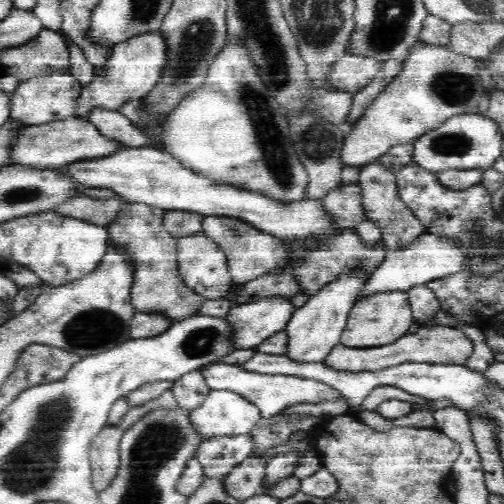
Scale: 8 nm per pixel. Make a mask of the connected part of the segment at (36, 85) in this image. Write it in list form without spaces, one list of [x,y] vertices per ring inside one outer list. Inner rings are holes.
[[[69,72],[54,73],[43,77],[32,77],[21,81],[13,90],[9,120],[18,119],[28,125],[41,125],[78,114],[78,98],[82,96],[82,84]]]

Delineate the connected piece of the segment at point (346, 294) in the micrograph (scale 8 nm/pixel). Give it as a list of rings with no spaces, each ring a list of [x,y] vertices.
[[[362,273],[341,277],[336,283],[327,286],[312,297],[311,301],[306,302],[302,308],[298,308],[285,329],[288,335],[288,352],[285,358],[295,364],[314,364],[324,361],[332,348],[340,344],[341,334],[344,332],[351,309],[357,302],[356,298],[363,294],[370,278],[371,276],[364,277]]]

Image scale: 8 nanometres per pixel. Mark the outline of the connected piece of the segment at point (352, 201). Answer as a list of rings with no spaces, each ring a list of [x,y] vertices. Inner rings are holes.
[[[358,183],[334,187],[322,198],[326,209],[334,215],[338,227],[354,228],[366,220],[366,209],[362,206],[362,187]]]

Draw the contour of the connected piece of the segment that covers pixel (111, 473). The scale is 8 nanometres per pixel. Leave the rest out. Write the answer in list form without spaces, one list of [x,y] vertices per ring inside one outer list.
[[[109,424],[91,442],[89,461],[92,486],[98,492],[107,488],[119,469],[119,442],[124,430]]]

